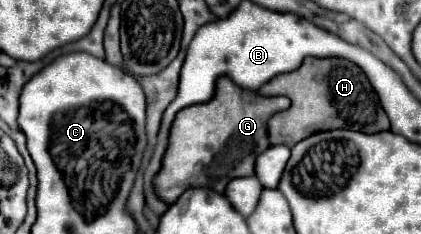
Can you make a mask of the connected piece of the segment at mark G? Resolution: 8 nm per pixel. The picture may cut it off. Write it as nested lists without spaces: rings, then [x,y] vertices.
[[[220,77],[216,95],[208,103],[186,107],[176,115],[162,169],[154,179],[158,197],[174,203],[190,187],[212,187],[224,193],[232,179],[254,175],[256,157],[270,147],[268,119],[288,107],[288,97],[264,97],[238,87],[228,77]]]

